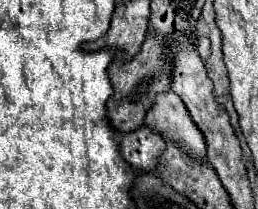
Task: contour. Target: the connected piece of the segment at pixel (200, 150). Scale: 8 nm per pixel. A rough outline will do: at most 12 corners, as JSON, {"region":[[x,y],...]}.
{"region":[[174,92],[156,96],[146,124],[204,158],[204,136]]}

